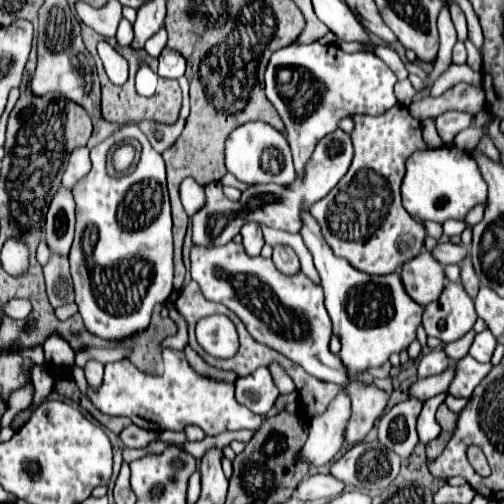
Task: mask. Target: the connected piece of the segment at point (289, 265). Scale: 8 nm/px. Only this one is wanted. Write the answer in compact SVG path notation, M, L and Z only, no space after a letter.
M275 245L273 247L273 261L279 267L279 271L293 275L299 271L299 259L295 255L295 251L287 245Z

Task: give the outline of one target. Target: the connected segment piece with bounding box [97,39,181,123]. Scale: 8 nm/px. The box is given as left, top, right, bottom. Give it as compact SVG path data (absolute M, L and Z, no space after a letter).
M109 39L109 43L119 51L123 53L123 57L129 61L129 81L121 87L113 85L109 79L107 79L107 73L103 69L103 63L101 59L97 59L97 73L101 83L101 115L107 119L107 121L113 121L113 123L129 123L129 121L141 121L141 119L153 119L153 121L161 121L161 123L175 123L177 117L179 117L179 111L181 111L181 89L177 85L177 81L173 79L163 79L159 81L159 87L155 91L153 97L141 97L137 91L135 91L135 71L137 71L137 65L139 65L139 59L145 59L147 53L145 51L135 51L131 47L121 47L117 45L115 39Z

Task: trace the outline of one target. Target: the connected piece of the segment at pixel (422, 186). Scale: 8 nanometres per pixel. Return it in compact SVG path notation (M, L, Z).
M443 145L433 151L417 151L407 159L401 197L405 211L413 219L445 223L447 219L463 219L473 205L485 203L487 183L483 183L483 175L479 175L479 167L469 153L459 151L455 145Z

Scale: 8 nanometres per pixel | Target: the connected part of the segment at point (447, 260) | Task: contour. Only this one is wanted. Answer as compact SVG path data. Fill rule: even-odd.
M451 241L447 243L439 243L435 249L433 249L433 257L443 263L443 265L451 265L451 263L461 263L465 257L467 257L467 249L461 247L461 245L455 245Z

